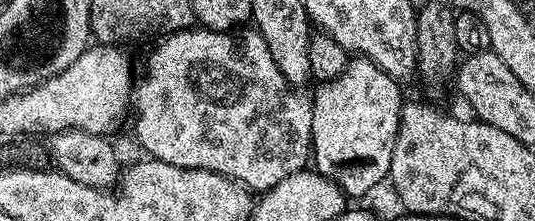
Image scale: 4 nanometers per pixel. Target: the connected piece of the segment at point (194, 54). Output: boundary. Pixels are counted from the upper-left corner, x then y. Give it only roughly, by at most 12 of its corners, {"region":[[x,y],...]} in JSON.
{"region":[[196,26],[136,75],[152,160],[255,194],[308,167],[265,38]]}

